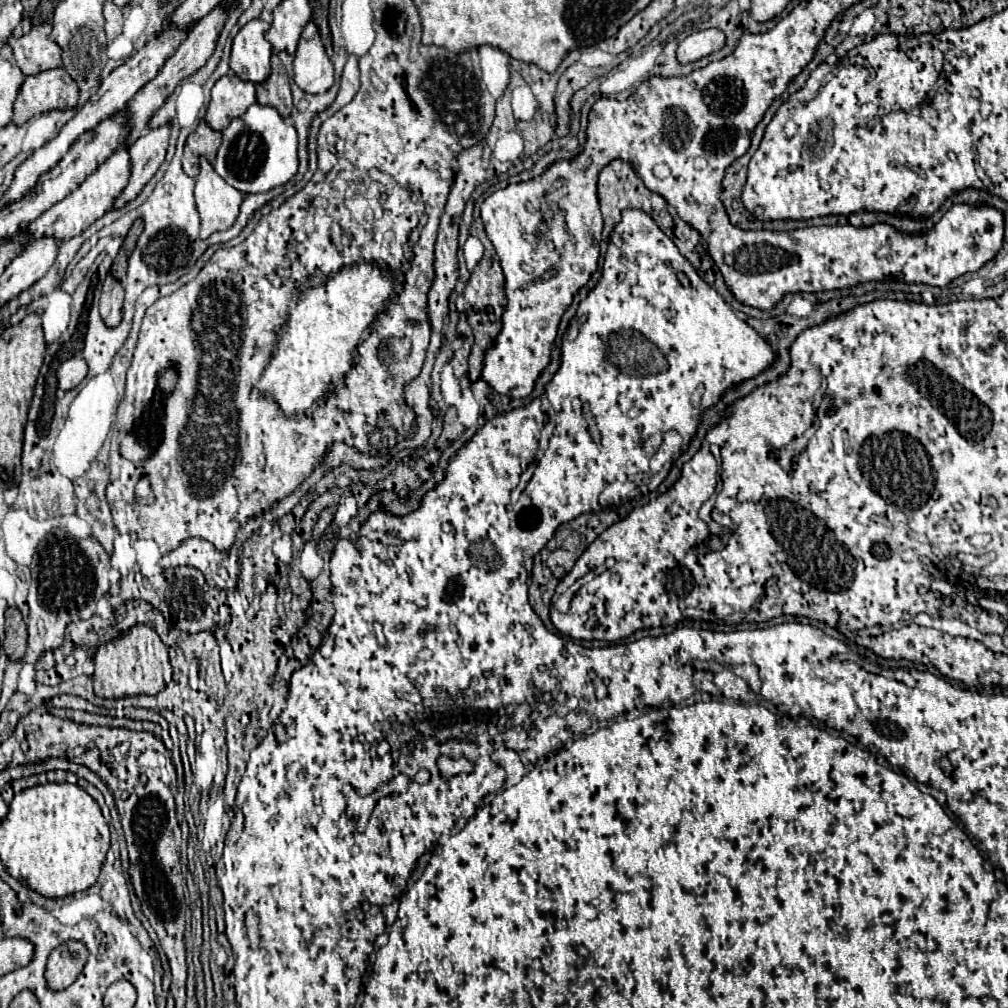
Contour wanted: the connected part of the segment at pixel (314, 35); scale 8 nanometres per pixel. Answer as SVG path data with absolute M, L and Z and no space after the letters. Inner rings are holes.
M309 22L301 32L299 46L295 52L293 78L295 84L309 94L327 92L333 86L333 64L325 54L319 30L313 22Z

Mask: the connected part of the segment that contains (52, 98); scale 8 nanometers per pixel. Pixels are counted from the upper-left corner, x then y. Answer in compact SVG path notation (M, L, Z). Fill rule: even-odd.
M61 66L27 76L15 100L13 124L25 124L29 118L49 110L75 108L77 100L79 88Z

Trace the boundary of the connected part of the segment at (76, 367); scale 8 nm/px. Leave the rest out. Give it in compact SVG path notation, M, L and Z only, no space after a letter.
M69 358L57 370L57 380L61 390L71 390L83 382L87 376L87 364L83 358Z

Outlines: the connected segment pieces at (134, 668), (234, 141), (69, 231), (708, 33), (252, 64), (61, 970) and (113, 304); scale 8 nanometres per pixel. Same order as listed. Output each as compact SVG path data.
M135 624L125 630L119 638L105 642L93 656L93 688L101 698L123 698L137 694L157 694L171 680L171 664L167 648L151 626Z
M251 104L247 112L239 118L233 118L231 124L223 130L223 142L217 150L217 160L213 164L215 172L233 188L241 190L243 194L251 192L267 192L275 186L289 182L297 174L297 132L291 124L287 124L281 114L271 106Z
M117 148L93 174L89 174L77 190L73 190L65 200L53 204L47 212L43 212L37 220L31 222L33 236L41 236L41 232L53 232L53 236L61 236L61 240L69 240L87 230L97 218L101 218L107 210L113 208L115 198L123 192L131 176L131 158L129 152Z
M717 28L699 30L679 42L677 58L679 58L679 62L689 64L689 62L695 62L695 60L711 54L711 52L721 50L723 44L725 44L725 35L721 30L717 30Z
M257 18L247 22L233 38L229 66L241 80L261 84L261 80L269 76L271 44L263 38L265 28L267 24Z
M67 940L61 946L57 946L47 962L47 984L53 990L63 990L69 984L73 984L77 980L77 976L81 974L85 962L87 962L87 948L83 942L79 940Z
M111 274L103 282L99 312L107 326L117 326L121 322L121 308L123 308L123 286Z

